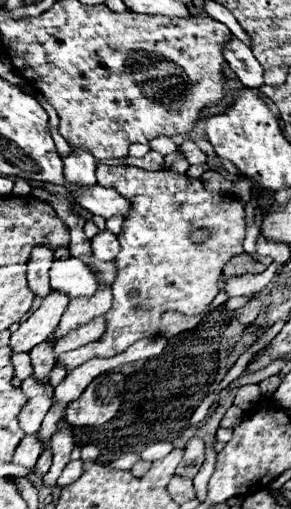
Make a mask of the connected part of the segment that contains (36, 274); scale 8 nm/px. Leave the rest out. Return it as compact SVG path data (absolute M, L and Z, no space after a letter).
M44 245L36 247L32 251L32 261L28 261L28 283L38 297L46 297L48 293L52 293L50 279L48 279L52 261L54 261L54 251L44 249Z

